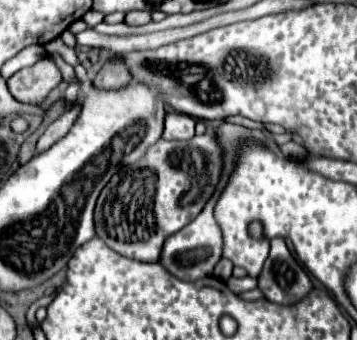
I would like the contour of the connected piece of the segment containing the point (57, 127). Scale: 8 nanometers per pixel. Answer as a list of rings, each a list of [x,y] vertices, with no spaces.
[[[74,106],[74,108],[66,110],[58,120],[54,120],[46,128],[46,132],[38,138],[38,142],[36,142],[36,154],[48,150],[54,142],[58,142],[60,138],[64,138],[68,134],[68,130],[70,130],[70,124],[74,124],[74,120],[78,118],[78,112],[80,112],[80,106]]]

